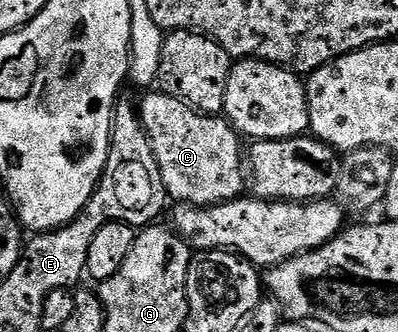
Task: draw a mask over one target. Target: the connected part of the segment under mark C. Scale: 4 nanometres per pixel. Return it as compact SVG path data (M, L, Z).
M161 91L145 95L142 105L140 101L137 106L138 116L152 143L167 198L174 203L201 207L235 201L243 196L245 189L242 188L248 185L244 172L244 141L225 116L203 113L179 97Z

